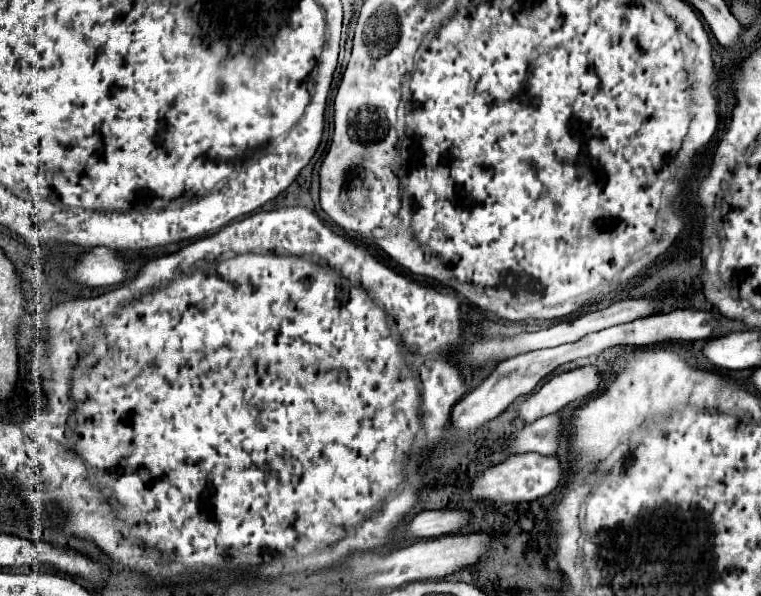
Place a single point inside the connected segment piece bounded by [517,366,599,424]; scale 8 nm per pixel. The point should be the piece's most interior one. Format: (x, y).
(564, 388)

